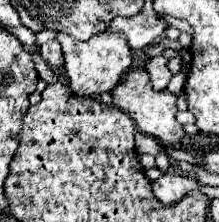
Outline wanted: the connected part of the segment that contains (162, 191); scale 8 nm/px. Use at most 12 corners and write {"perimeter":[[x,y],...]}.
{"perimeter":[[165,172],[153,182],[163,204],[179,202],[199,188],[191,176]]}

